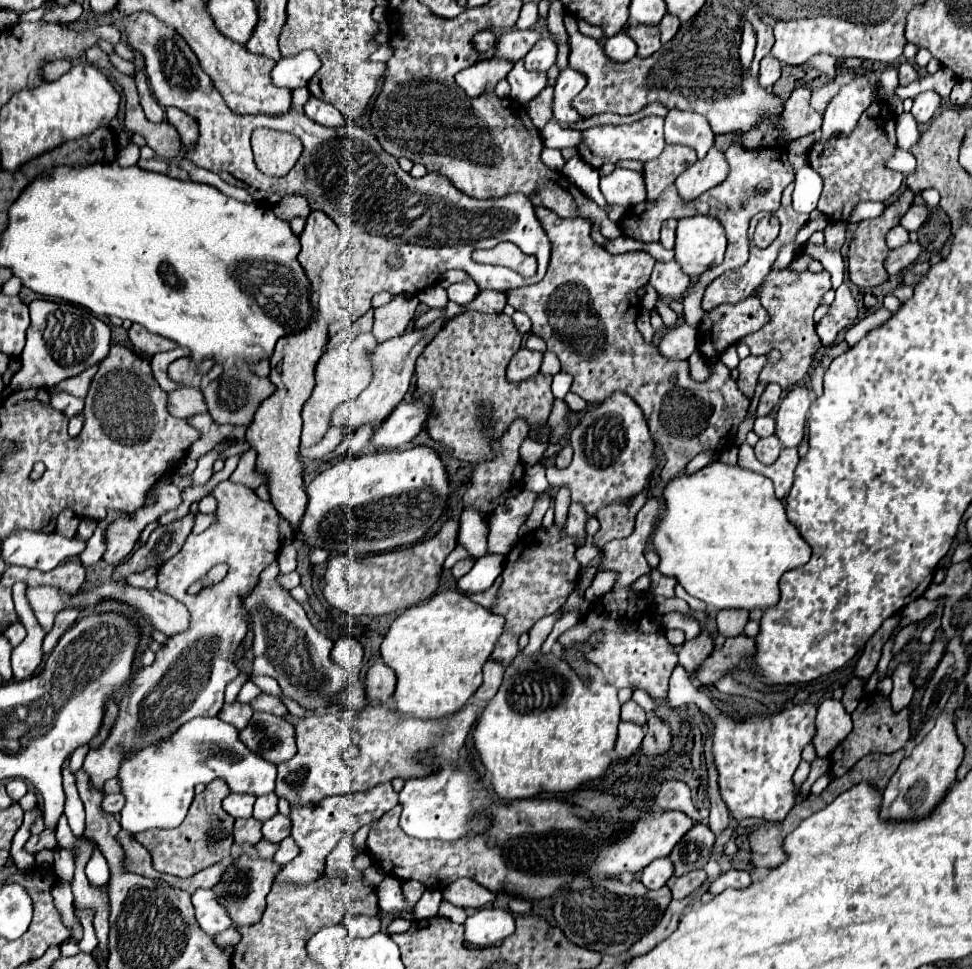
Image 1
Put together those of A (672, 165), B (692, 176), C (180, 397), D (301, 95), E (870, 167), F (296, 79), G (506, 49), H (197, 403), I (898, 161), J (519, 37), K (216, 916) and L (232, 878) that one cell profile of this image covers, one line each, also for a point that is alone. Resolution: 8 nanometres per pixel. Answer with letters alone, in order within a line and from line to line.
A
B
C H
D
E
F
G J
I
K
L

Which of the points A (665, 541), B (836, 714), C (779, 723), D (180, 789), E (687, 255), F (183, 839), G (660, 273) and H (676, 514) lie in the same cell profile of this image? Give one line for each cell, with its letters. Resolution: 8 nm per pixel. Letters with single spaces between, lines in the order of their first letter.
A H
B
C
D
E
F
G

